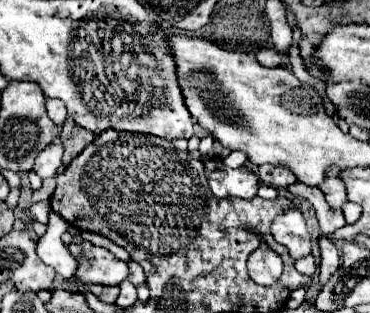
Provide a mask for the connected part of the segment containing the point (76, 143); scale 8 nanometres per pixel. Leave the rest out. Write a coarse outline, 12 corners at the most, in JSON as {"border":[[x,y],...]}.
{"border":[[71,118],[61,126],[67,166],[95,134],[75,124]]}

